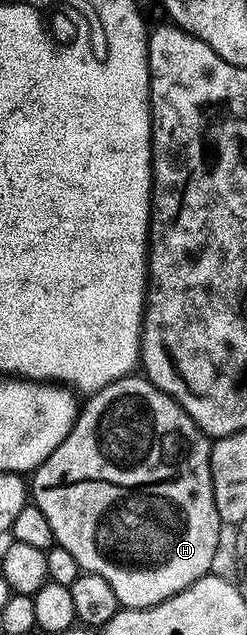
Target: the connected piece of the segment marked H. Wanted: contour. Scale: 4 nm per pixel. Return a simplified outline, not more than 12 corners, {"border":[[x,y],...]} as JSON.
{"border":[[142,374],[32,473],[123,609],[207,575],[205,432]]}

